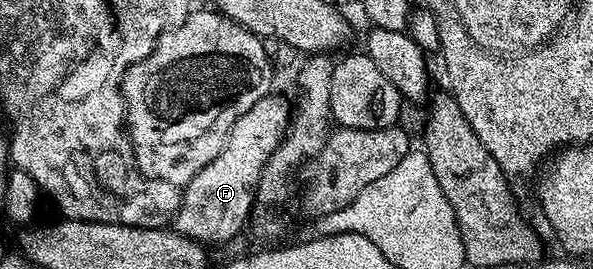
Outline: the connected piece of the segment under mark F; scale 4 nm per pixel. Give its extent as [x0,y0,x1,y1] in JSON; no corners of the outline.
[172,94,291,245]

